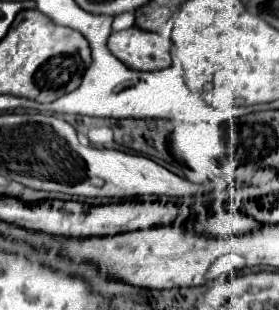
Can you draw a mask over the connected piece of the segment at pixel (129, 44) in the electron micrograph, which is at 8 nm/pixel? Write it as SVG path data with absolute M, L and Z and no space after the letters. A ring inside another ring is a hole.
M133 26L127 30L113 32L109 36L107 46L113 52L113 56L117 56L121 62L125 62L125 66L135 68L135 70L159 70L159 68L171 66L171 42L165 40L157 32L145 32L137 26Z

